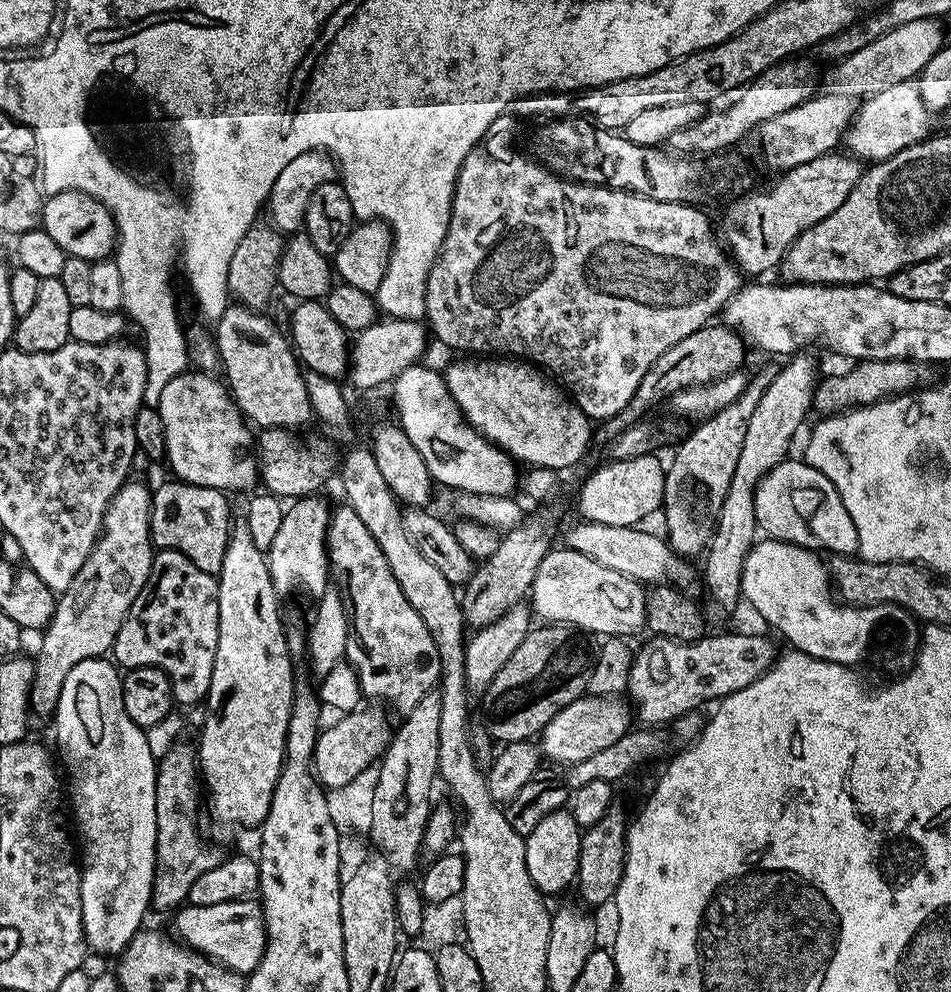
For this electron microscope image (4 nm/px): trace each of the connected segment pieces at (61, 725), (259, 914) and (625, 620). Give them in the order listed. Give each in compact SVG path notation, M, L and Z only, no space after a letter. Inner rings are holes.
M104 658L78 662L70 674L66 674L66 682L62 682L62 694L58 698L58 706L54 717L56 723L56 744L60 747L60 756L72 775L72 800L70 796L70 812L76 815L76 824L84 835L84 852L82 848L82 871L80 873L80 893L82 894L82 926L84 941L94 953L101 952L104 956L119 957L136 933L141 931L144 915L150 912L152 902L152 883L156 869L156 770L158 759L150 752L145 729L136 725L126 714L122 702L122 676L115 663Z
M256 898L218 902L214 906L188 904L175 913L176 932L181 944L201 952L209 960L232 972L253 972L264 953L268 935L264 929L264 909Z
M556 546L542 558L541 565L538 566L538 572L534 576L532 589L530 591L530 608L537 617L540 616L541 621L551 622L553 624L567 624L574 628L579 628L589 634L601 632L601 637L607 638L609 636L618 636L621 638L631 637L631 632L636 632L645 627L645 620L647 618L647 595L645 585L641 584L638 580L631 580L626 574L618 574L618 570L610 570L610 566L598 566L598 562L594 562L594 558L586 558L586 554L578 554L578 550L570 549L565 546Z

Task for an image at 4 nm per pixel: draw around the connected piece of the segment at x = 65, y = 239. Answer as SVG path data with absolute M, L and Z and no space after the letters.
M59 192L43 201L42 231L50 234L68 256L95 262L109 259L116 247L116 223L110 210L90 194Z

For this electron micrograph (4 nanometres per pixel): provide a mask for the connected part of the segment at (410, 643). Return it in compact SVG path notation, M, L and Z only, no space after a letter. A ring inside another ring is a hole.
M346 502L341 503L341 508L336 513L334 511L331 513L326 551L331 575L346 597L348 610L346 660L356 671L363 695L368 700L372 699L369 701L379 702L389 709L397 708L398 713L405 714L412 710L427 692L441 683L440 655L434 646L434 638L430 638L426 622L418 618L418 610L414 610L414 606L406 602L406 594L402 594L398 578L394 578L386 562L386 554L382 554L378 542L374 542L374 534L366 530L362 518L358 518L358 514L354 514L354 510Z

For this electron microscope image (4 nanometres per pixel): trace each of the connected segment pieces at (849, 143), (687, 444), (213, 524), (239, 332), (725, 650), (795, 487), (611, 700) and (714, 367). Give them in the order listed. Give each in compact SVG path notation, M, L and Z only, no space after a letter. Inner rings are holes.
M917 81L894 82L894 86L878 90L857 107L856 117L849 124L842 144L861 161L885 160L933 135L932 120L934 113L922 102Z
M766 365L756 377L753 375L749 379L737 400L713 416L699 421L696 429L679 441L676 449L680 449L672 465L669 463L665 471L662 515L668 527L666 539L680 556L699 557L707 549L712 533L716 531L716 519L720 516L722 502L728 496L730 482L738 466L738 454L742 454L742 442L746 442L746 426L750 426L750 418L754 410L758 410L758 401L762 394L766 394L766 386L774 382L777 371L777 365Z
M171 482L152 492L150 510L150 534L157 549L174 550L186 554L198 570L219 574L222 558L226 558L228 535L232 533L234 515L228 506L229 497L219 488L207 488L197 484Z
M239 302L229 303L229 306L226 311L222 314L222 318L220 320L215 321L214 328L214 339L217 348L217 354L219 356L219 367L224 370L225 374L228 375L228 380L226 379L226 387L229 392L232 394L233 400L236 402L236 407L240 409L241 413L253 425L257 424L257 429L263 430L266 428L286 428L289 430L300 430L296 428L300 428L303 426L307 420L311 421L313 419L312 407L310 406L310 398L306 394L306 384L304 382L304 372L302 371L302 365L290 343L289 337L287 335L284 336L279 332L278 329L275 328L274 325L271 324L270 321L264 317L265 313L263 311L254 309L254 308L246 308L243 304Z
M728 632L725 636L708 634L692 643L653 635L633 655L627 695L636 699L634 712L641 725L668 726L682 714L697 711L699 704L707 700L719 702L750 686L765 676L777 659L775 642L752 632Z
M786 458L760 479L754 494L756 527L765 537L799 544L813 550L825 548L840 558L859 553L858 530L850 510L842 502L834 482L803 459Z
M587 694L580 699L570 702L566 710L558 710L554 718L546 725L538 744L543 755L548 756L556 764L571 766L578 762L583 762L586 758L591 758L593 754L598 754L598 750L618 742L629 732L634 724L634 712L631 707L623 704L623 699L614 696L589 696Z
M716 323L699 328L694 334L682 338L682 342L670 346L670 350L666 350L666 354L662 354L662 358L658 358L658 362L654 362L654 366L650 366L650 370L642 378L634 398L630 398L630 402L617 416L603 421L602 428L604 428L606 437L613 438L620 432L624 432L647 413L644 412L647 408L662 403L664 399L665 403L684 388L693 388L699 384L709 384L712 380L720 380L723 376L729 376L731 372L737 371L741 367L740 363L744 360L744 348L746 349L744 337L723 323Z

